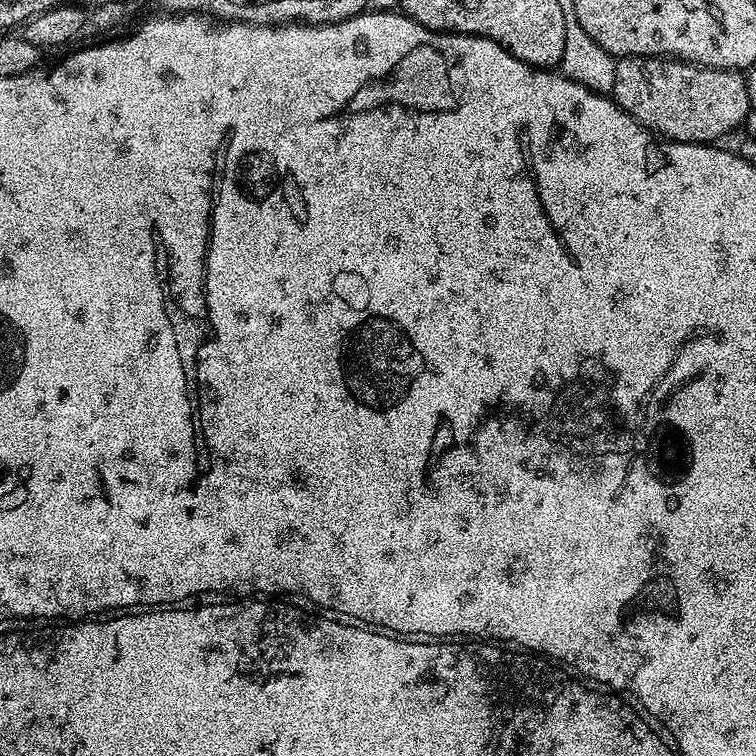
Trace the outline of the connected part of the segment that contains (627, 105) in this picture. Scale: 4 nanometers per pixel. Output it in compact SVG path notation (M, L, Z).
M622 56L616 62L616 77L610 93L611 99L626 114L630 114L649 132L665 139L677 140L683 144L712 144L720 142L736 127L743 125L754 106L750 102L747 79L740 72L721 68L701 68L666 56Z

